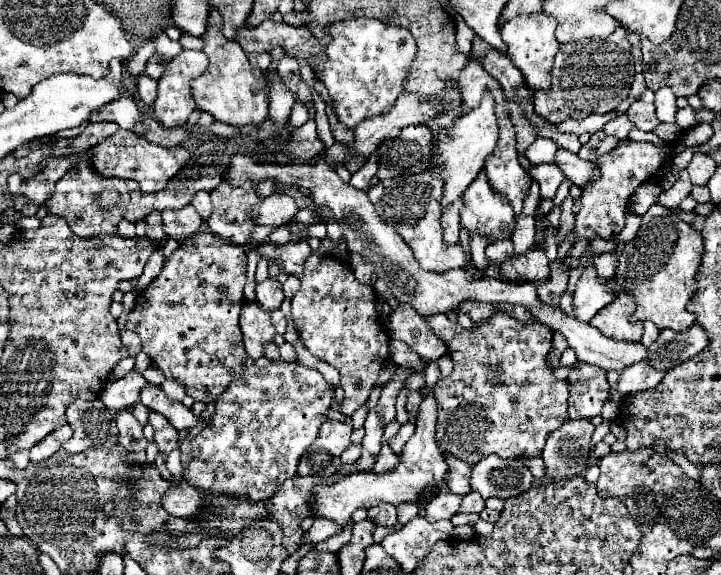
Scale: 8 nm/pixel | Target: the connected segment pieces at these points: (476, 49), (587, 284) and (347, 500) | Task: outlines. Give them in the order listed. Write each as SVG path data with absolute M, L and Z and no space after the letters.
M474 35L472 39L472 51L470 51L470 59L474 57L484 57L488 51L492 51L492 47L488 43L484 43L478 35Z
M588 265L578 279L576 291L574 291L574 317L582 323L588 323L602 307L606 307L612 299L614 293L610 293L616 287L616 281L602 283L596 277L596 269Z
M422 393L422 403L418 407L416 417L416 431L412 439L406 443L404 453L400 455L400 465L394 471L376 475L376 473L350 473L346 477L340 477L332 485L314 485L312 489L312 511L314 517L330 519L338 525L346 525L350 521L350 515L360 507L376 507L380 503L414 503L422 493L428 493L430 489L436 489L444 483L446 477L446 461L442 457L442 451L436 445L434 439L436 431L436 399L432 393Z

